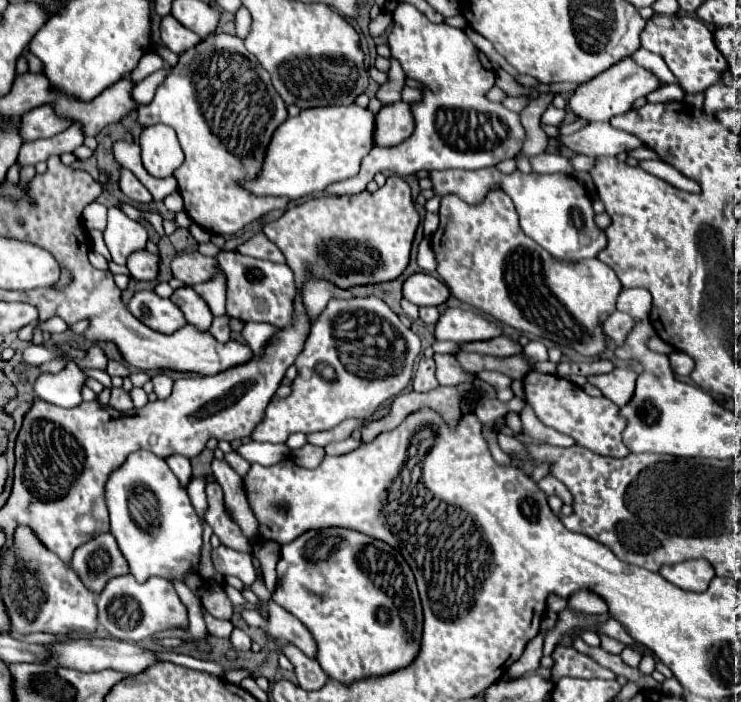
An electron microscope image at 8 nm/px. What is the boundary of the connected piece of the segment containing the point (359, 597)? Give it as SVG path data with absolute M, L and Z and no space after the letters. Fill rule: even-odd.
M311 529L297 537L297 541L282 545L280 551L279 583L271 599L307 625L317 643L315 659L331 679L353 683L371 675L387 675L407 667L417 657L423 631L421 601L411 567L391 545L353 529ZM399 589L409 589L409 595L399 595ZM411 617L415 625L407 627L405 621L411 621Z

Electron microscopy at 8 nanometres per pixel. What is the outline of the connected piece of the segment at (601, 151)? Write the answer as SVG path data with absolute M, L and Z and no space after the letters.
M609 121L603 123L589 123L583 129L559 137L563 145L569 149L589 155L589 157L599 157L599 155L619 155L621 151L631 151L637 147L643 147L643 141L635 137L633 133L627 133L623 129L615 129Z

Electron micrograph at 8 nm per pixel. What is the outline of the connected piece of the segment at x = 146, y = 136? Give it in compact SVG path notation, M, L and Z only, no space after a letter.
M167 125L145 127L141 137L141 159L153 177L169 177L183 163L183 151L177 135Z

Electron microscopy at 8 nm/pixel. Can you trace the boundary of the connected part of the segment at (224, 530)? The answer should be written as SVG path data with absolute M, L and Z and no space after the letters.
M217 481L207 483L207 501L209 501L209 509L205 513L205 519L209 521L209 525L213 527L213 533L221 539L221 543L225 543L227 547L235 551L251 551L241 529L225 513L223 489L217 485Z

